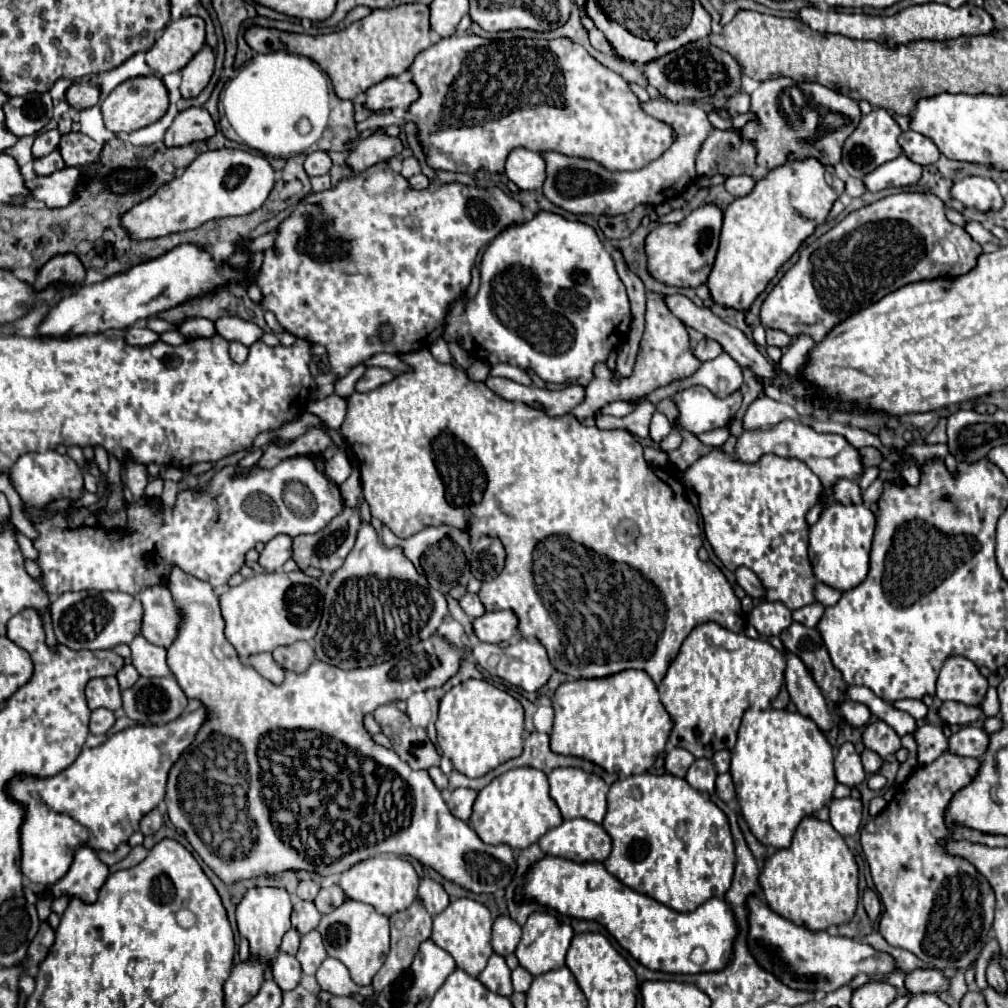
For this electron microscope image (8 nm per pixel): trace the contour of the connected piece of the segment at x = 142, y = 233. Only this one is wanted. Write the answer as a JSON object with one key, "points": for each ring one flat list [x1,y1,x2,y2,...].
{"points":[[214,149,200,153,180,177,172,179,168,185,160,187,154,197,134,205,128,213,122,215,122,225,128,229,130,235,136,235,136,239,152,239,152,235,170,235,172,231,188,231,192,227,200,227,206,221,220,219,220,217,236,217,236,215,248,215,254,213,264,205,268,199,276,171,262,155,252,155,242,149]]}

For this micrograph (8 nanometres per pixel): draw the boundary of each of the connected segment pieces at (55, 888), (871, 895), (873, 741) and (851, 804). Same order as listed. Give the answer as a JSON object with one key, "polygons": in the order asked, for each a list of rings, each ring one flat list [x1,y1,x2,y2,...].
{"polygons":[[[84,845,76,851,70,871,56,885,52,885,52,893,54,897,68,893,70,897,78,897,84,903,94,903,108,875,110,867,98,859,92,847]],[[866,889,864,895,862,895,862,903,864,903,864,909,866,909,868,917,874,921,874,919,880,915,880,901,878,901,878,895,876,895,872,889]],[[884,721,868,723,864,733,862,733,862,741,864,741,866,749,878,753,880,757,896,753,902,747,898,733]],[[844,797,844,799,830,801,830,823,840,835,844,837,856,835,860,821,862,821,862,801,860,799]]]}

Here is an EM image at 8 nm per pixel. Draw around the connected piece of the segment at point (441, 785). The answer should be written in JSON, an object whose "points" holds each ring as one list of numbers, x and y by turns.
{"points":[[430,767,428,773,430,773,430,779,434,781,434,785,436,785,440,791,444,791,444,789,448,787,448,777,440,771,440,767]]}

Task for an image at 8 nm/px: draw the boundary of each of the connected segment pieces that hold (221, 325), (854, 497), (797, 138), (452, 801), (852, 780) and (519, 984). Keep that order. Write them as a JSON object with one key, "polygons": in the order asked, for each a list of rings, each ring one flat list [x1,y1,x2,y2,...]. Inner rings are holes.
{"polygons":[[[220,317,214,321,216,333,226,337,226,340,240,341,244,345,252,345,261,339,264,331,250,321,242,321,238,317]],[[840,479,834,483,834,499,838,503,844,503,844,505,852,505,852,503,862,503,862,497,860,497,860,487,856,481,848,481,848,479]],[[788,77,760,83,752,93,750,111,758,115,758,121,746,123,742,135,744,139,752,139,756,143,756,163,762,169,776,167,776,163,780,163,784,155,816,155,816,159,820,159,822,163,836,165,842,155,844,139,848,139,848,135,856,129,856,123,860,123,862,119,862,113,854,99,820,83,796,83],[790,87,798,87,804,95,804,107,800,107,798,119,790,119,782,109,782,93]],[[454,789,450,793,450,799,448,799,448,809,454,817,462,819,462,821,468,821,470,819,470,813,472,813,472,805,476,801,476,791,472,789]],[[844,743,834,759,834,769,836,769,836,779,838,783,844,783,848,787,856,787,864,781,866,773,860,761,860,755,856,753,852,743]],[[516,967,516,969,512,971,512,985,514,985,514,991,528,991,532,979,534,979,534,977,532,977,524,967]]]}

